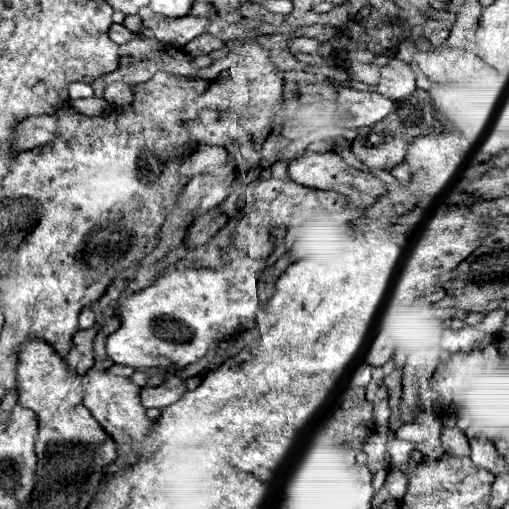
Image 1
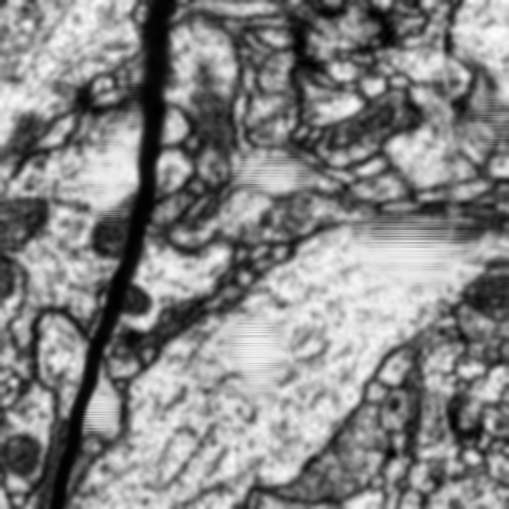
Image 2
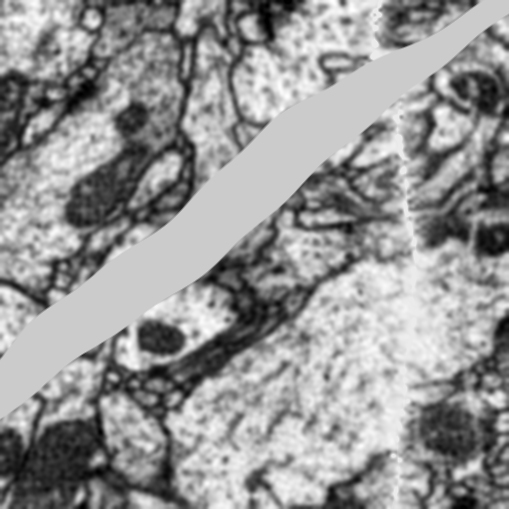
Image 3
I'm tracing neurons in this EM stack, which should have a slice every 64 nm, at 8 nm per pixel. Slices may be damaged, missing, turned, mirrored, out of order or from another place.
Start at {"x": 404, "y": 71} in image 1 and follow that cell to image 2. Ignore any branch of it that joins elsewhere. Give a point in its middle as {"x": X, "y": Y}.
{"x": 372, "y": 86}

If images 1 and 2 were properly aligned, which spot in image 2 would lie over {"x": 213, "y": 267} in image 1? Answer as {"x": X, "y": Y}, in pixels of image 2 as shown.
{"x": 177, "y": 242}

